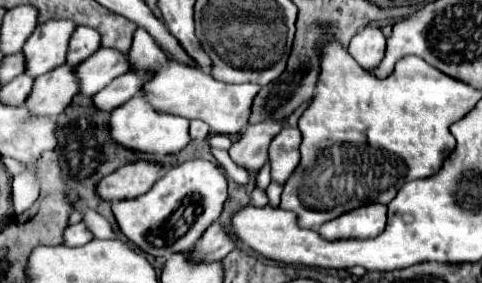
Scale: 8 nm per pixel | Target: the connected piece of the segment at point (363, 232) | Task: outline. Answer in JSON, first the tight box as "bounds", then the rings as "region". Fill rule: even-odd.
{"bounds":[318,205,386,241],"region":[[[364,205],[332,221],[326,221],[318,229],[318,235],[326,237],[326,241],[368,239],[382,233],[384,225],[386,225],[386,205]]]}

